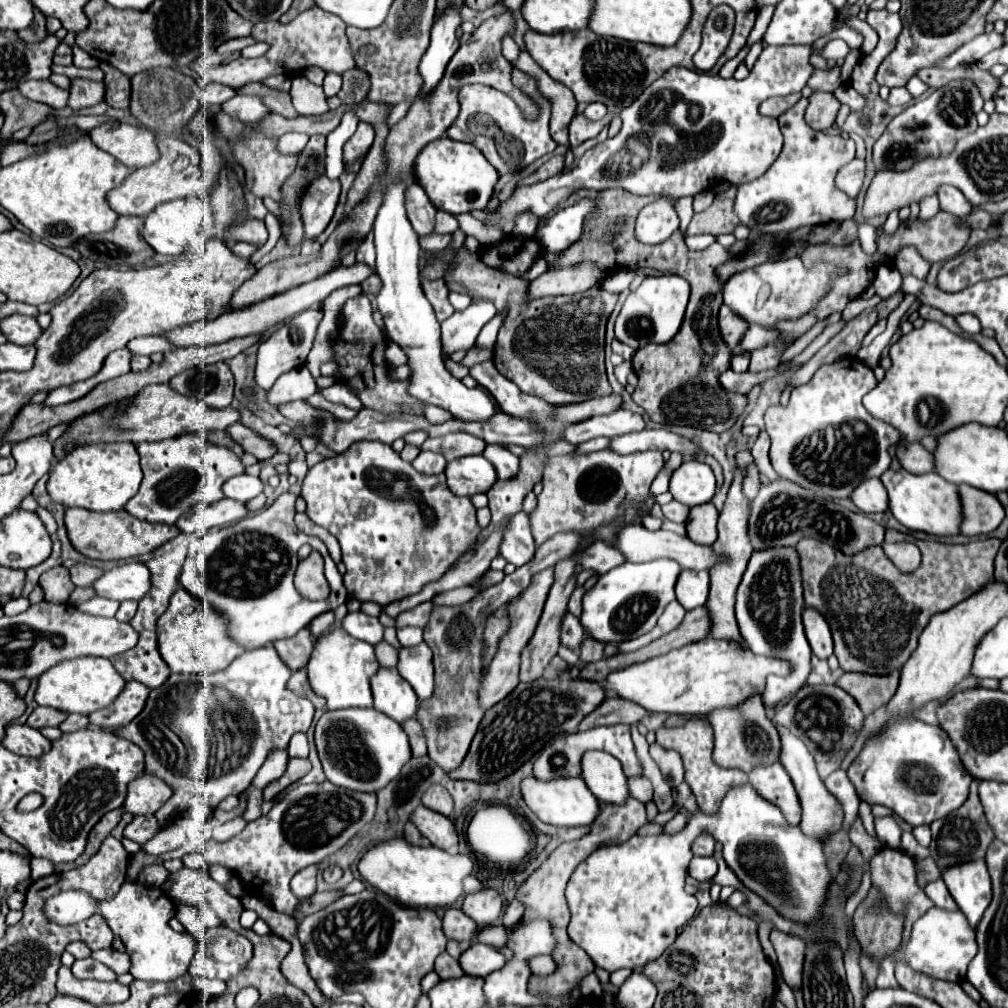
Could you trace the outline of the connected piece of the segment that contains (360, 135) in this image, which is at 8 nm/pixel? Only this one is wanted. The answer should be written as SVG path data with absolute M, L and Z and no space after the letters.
M359 121L355 137L351 137L351 141L347 141L347 145L343 147L343 159L349 163L365 155L373 145L373 139L375 139L375 129L371 129L371 125L367 125L365 121Z

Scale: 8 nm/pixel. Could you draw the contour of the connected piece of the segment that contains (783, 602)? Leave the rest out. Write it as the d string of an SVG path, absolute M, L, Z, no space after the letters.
M781 547L781 549L755 551L737 589L735 617L739 623L739 631L753 653L779 657L793 665L789 677L767 677L767 687L763 693L765 707L773 707L777 701L799 691L799 687L807 683L807 675L811 671L809 665L811 647L803 631L801 611L803 611L803 587L801 587L799 555L795 553L795 549Z

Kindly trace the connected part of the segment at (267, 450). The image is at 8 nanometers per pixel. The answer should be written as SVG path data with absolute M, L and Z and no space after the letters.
M241 423L231 425L231 429L225 429L225 433L227 433L235 443L239 443L245 453L255 455L259 461L269 459L269 457L273 457L273 455L277 453L277 451L275 451L275 445L273 445L271 441L259 437L257 433L253 433L251 429L243 427Z

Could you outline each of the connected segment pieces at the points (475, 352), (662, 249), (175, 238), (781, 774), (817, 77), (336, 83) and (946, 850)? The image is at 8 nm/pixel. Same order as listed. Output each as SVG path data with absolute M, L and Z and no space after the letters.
M473 346L471 349L469 349L468 354L466 354L466 356L460 363L470 368L476 364L483 363L491 358L492 353L490 353L488 350L480 349L477 346Z
M609 189L603 193L617 197L615 215L625 217L627 221L623 233L615 239L613 245L603 245L599 241L579 241L571 245L563 253L557 267L567 267L571 263L591 259L605 265L607 271L655 267L655 269L673 271L685 277L691 285L693 297L689 299L683 325L671 341L663 345L651 343L635 351L631 363L633 363L633 371L639 377L639 385L635 387L635 393L631 397L637 405L641 405L651 415L653 421L663 423L663 425L689 425L689 427L699 427L713 433L723 433L731 429L735 421L743 415L749 399L747 395L741 395L741 393L727 393L727 389L719 385L719 373L729 369L731 351L727 349L727 343L723 341L719 333L719 325L717 325L719 307L723 303L723 297L721 297L723 285L715 281L715 265L723 265L723 261L727 261L729 257L729 251L721 247L719 243L713 243L703 251L689 251L687 245L683 243L683 233L679 229L663 243L645 245L635 237L635 219L639 211L655 199L637 197L623 189Z
M197 197L167 201L143 219L141 237L155 253L181 255L187 247L187 235L199 231L201 217L203 201Z
M781 763L753 769L749 773L749 783L751 783L751 787L755 787L755 791L763 799L767 799L769 803L773 803L775 807L781 809L783 817L791 825L799 825L799 821L801 821L799 797Z
M835 63L827 69L815 69L807 85L813 91L835 91L841 83L841 63Z
M327 73L327 75L325 75L325 81L323 81L323 89L325 89L325 95L327 95L327 97L337 95L339 89L341 89L341 75Z
M973 781L965 805L959 807L957 811L949 813L947 817L937 819L937 821L931 823L933 841L931 841L929 849L931 849L931 859L937 863L939 869L947 869L947 867L951 867L951 865L959 865L959 863L983 859L989 843L991 843L993 837L995 837L995 835L991 833L991 825L987 825L983 807L981 807L981 803L979 803L977 787L979 787L979 783Z

